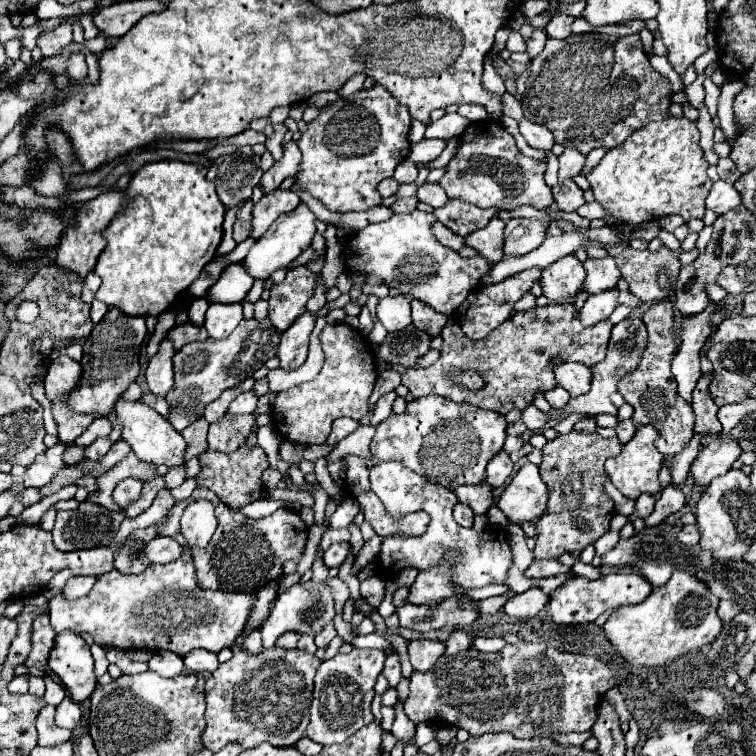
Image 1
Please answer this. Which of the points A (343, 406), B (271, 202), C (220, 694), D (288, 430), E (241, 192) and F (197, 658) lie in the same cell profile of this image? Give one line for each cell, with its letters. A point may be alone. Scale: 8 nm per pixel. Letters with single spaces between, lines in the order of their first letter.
A D
B
C
E
F

